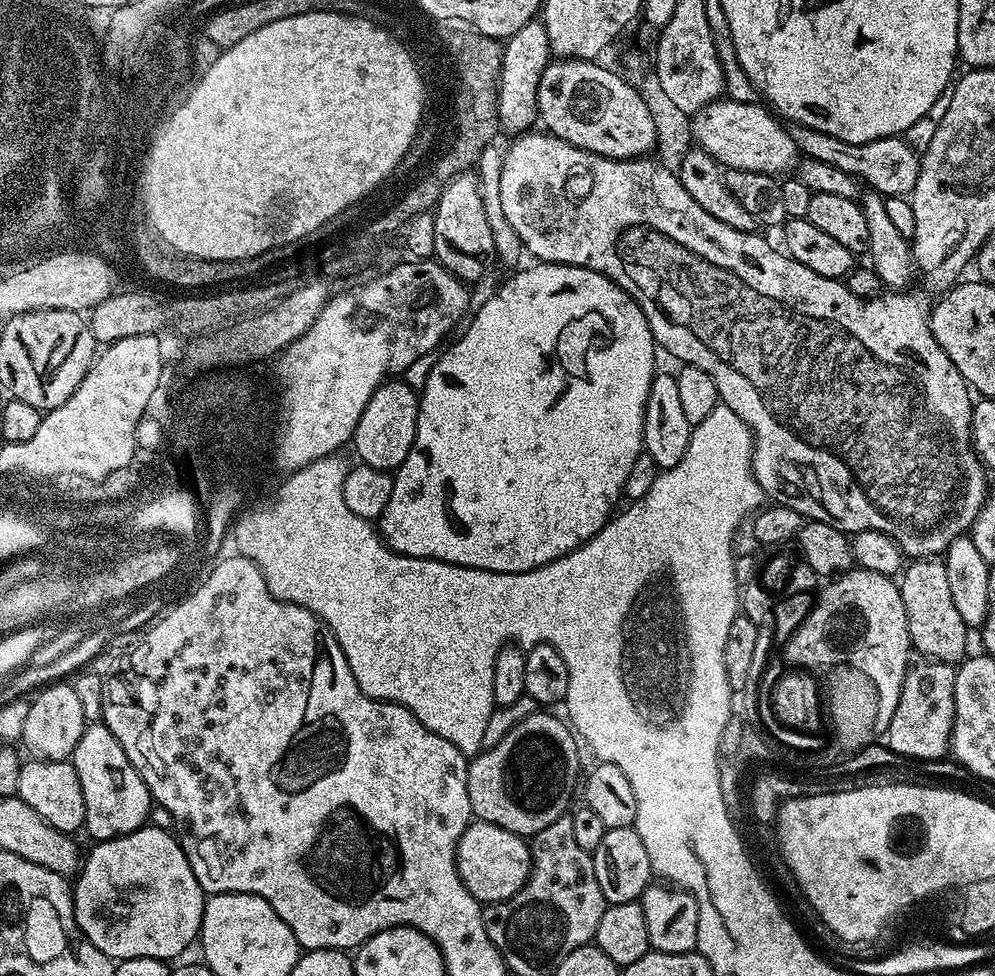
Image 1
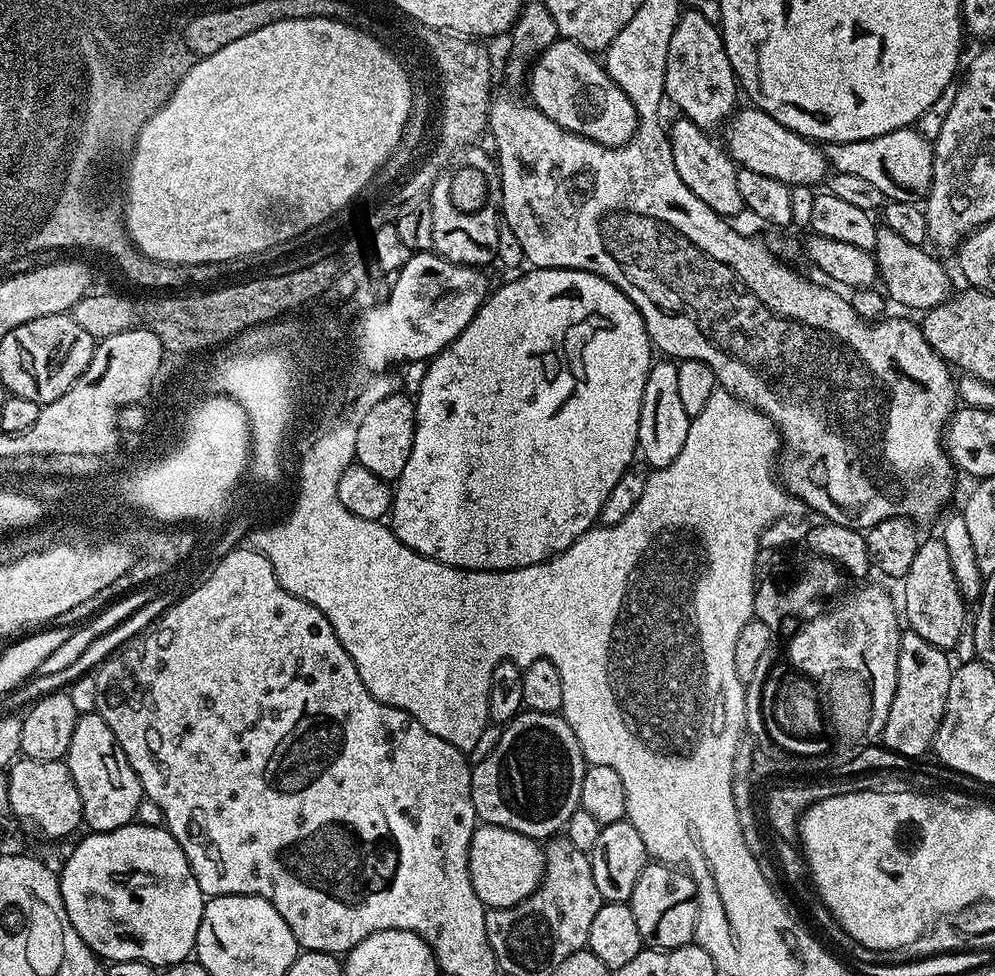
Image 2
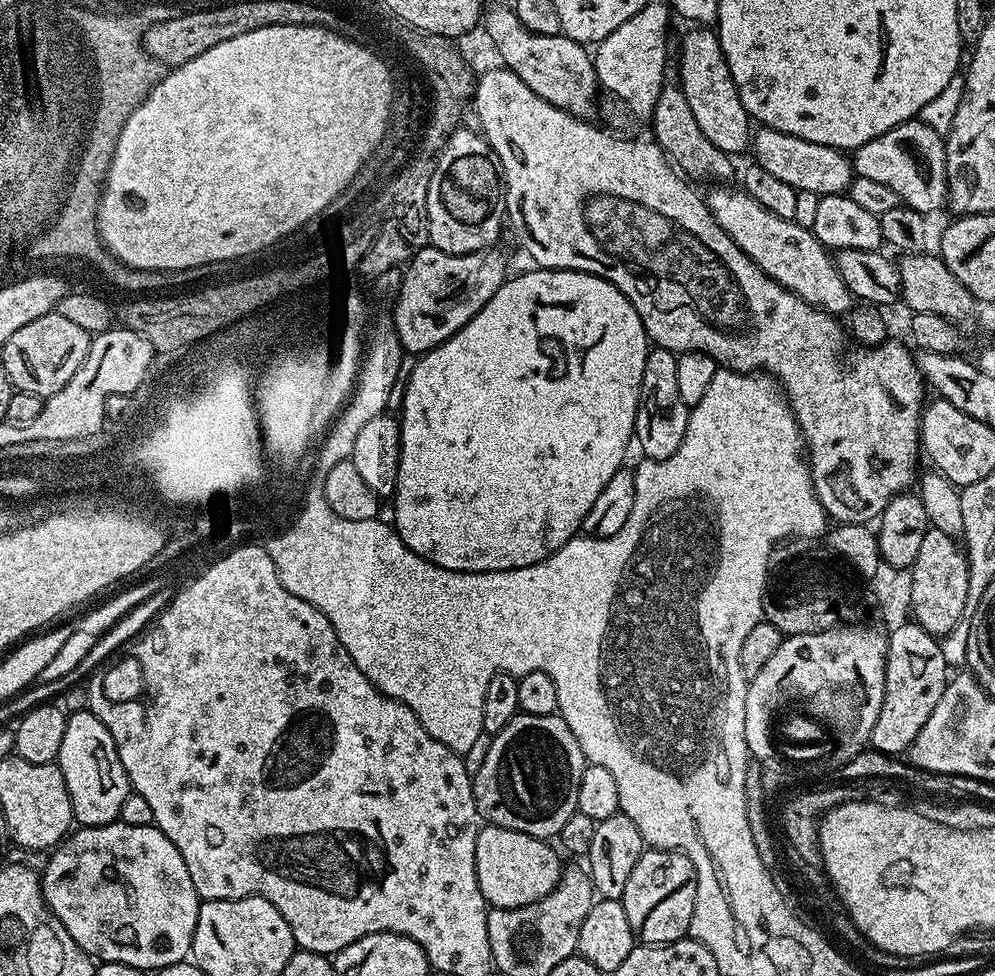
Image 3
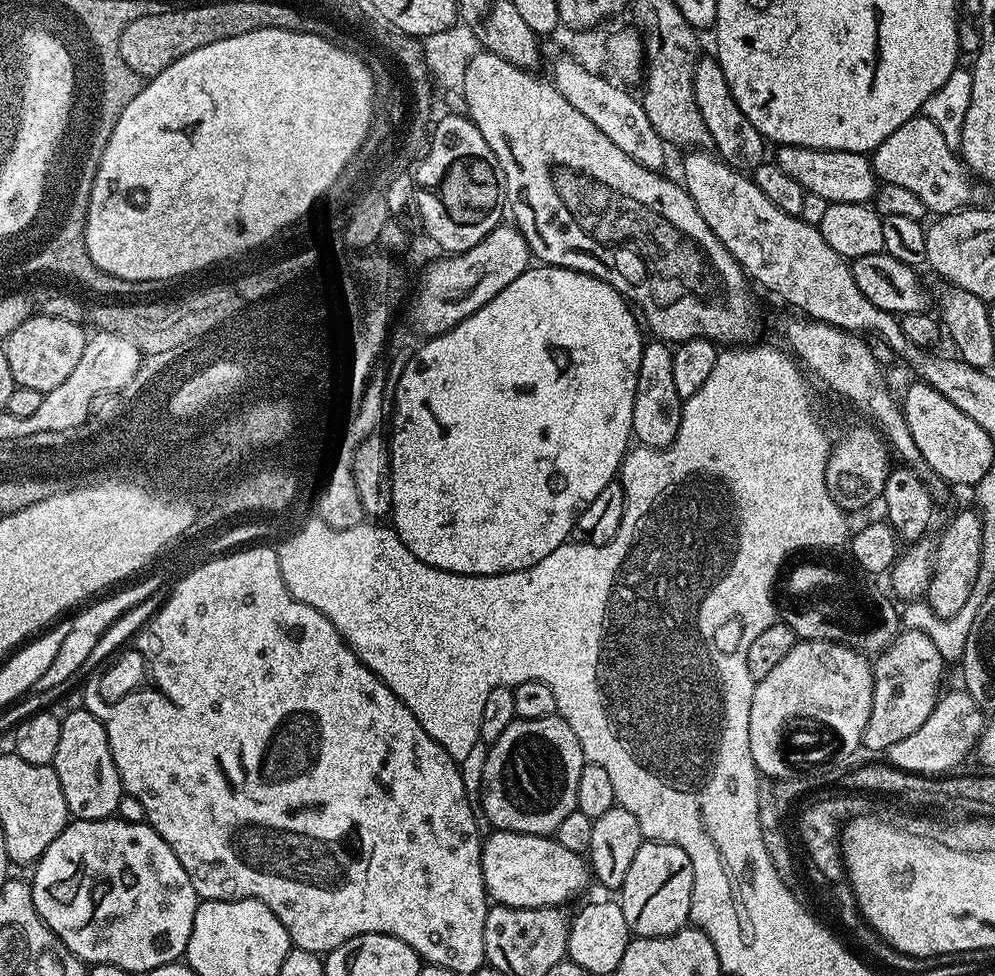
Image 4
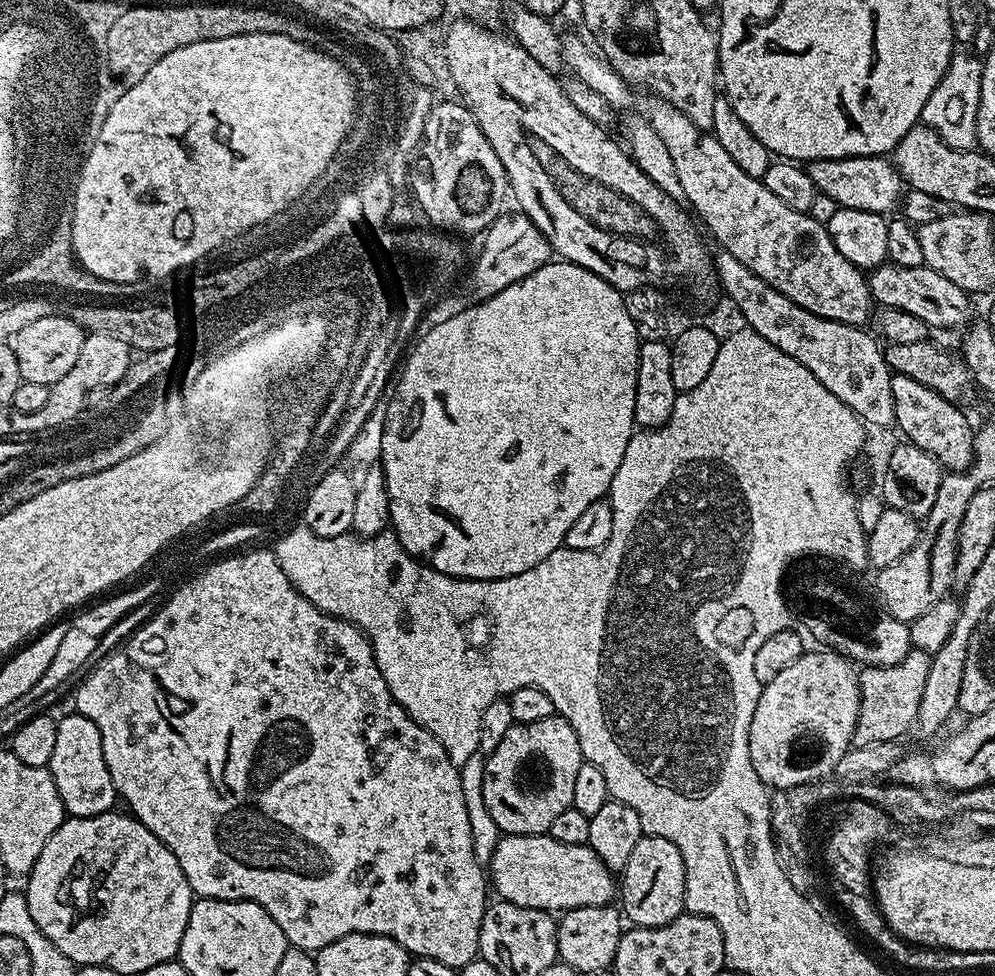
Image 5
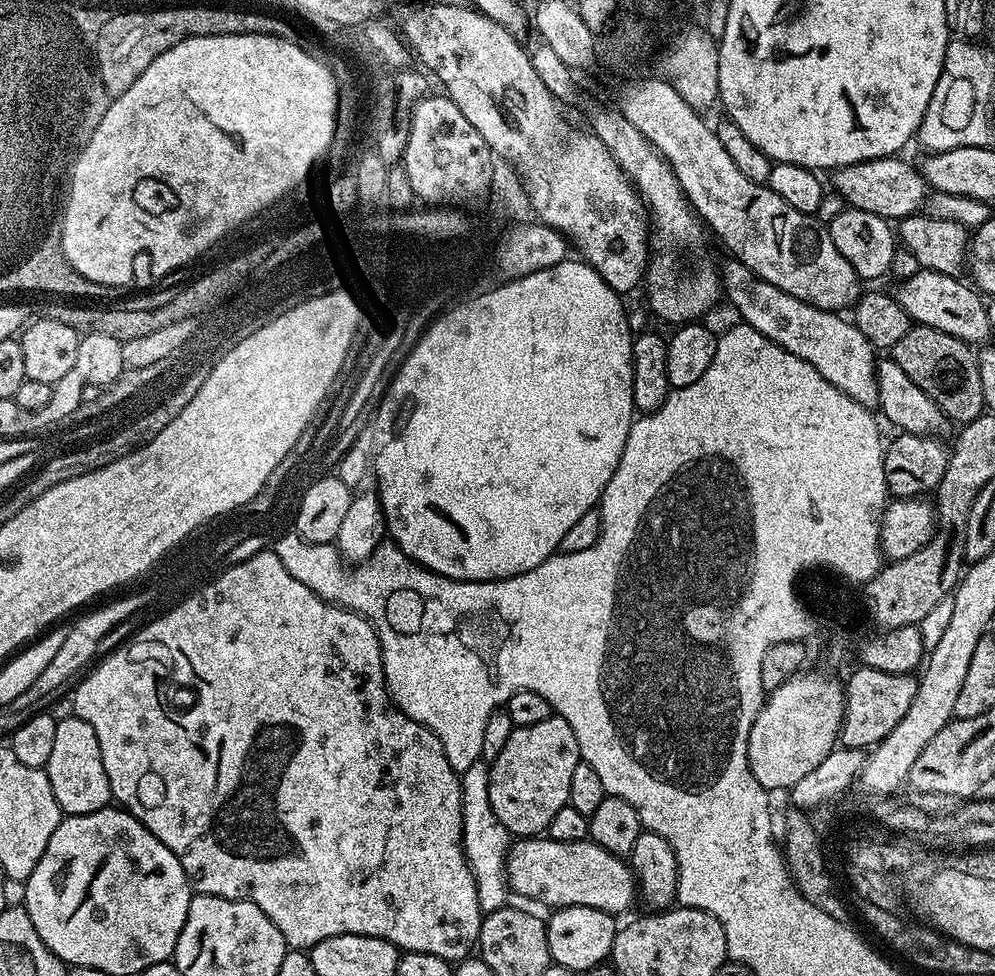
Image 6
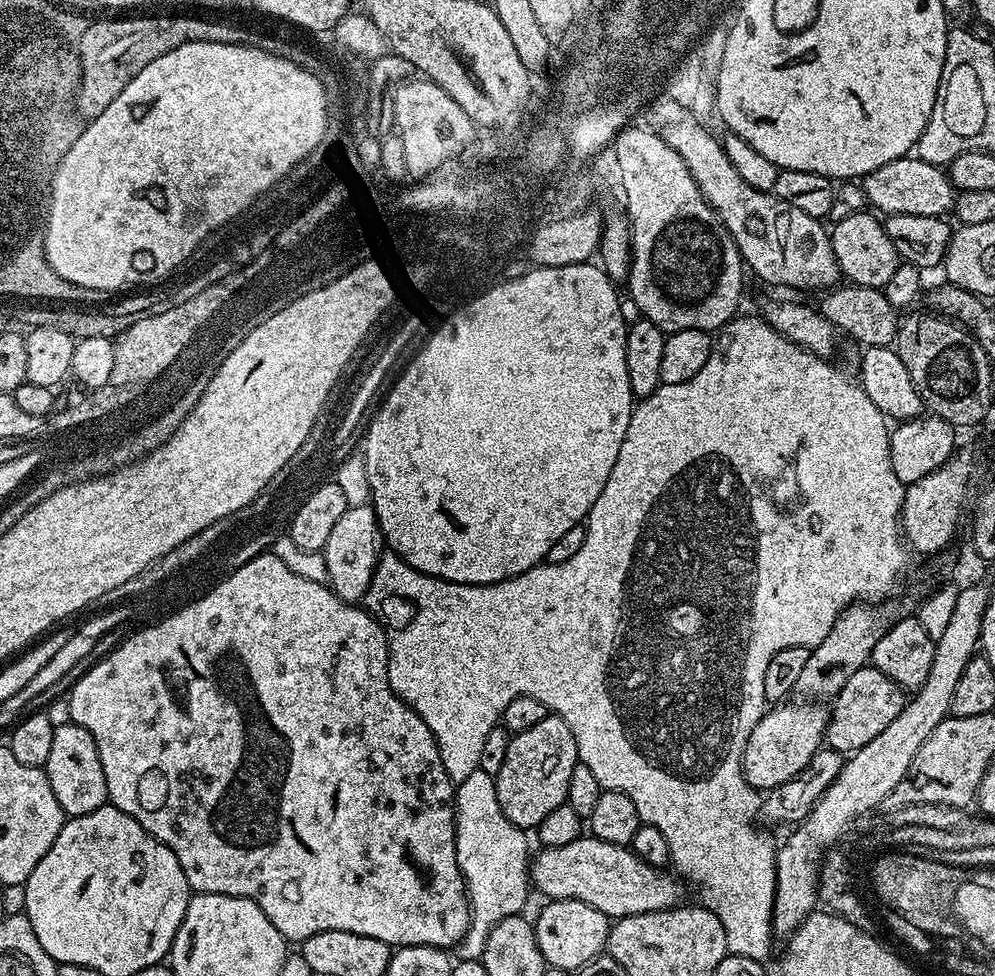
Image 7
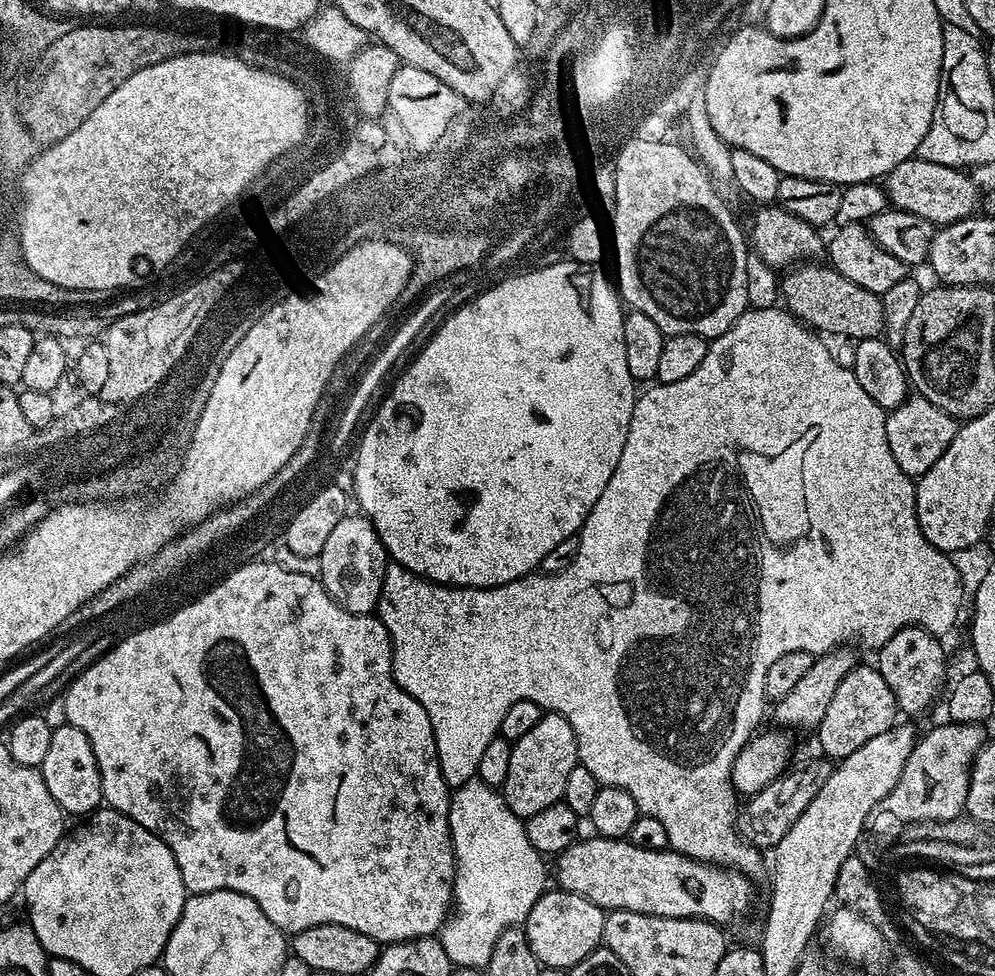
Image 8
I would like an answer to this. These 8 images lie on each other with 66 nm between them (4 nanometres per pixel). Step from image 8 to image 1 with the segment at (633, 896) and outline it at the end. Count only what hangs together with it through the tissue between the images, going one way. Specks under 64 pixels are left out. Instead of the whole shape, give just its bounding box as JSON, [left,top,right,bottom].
[456,819,532,906]

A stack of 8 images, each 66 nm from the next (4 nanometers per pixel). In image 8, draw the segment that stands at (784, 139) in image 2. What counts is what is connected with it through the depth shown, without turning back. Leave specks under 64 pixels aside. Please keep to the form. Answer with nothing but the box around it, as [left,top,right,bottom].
[882,158,978,226]

